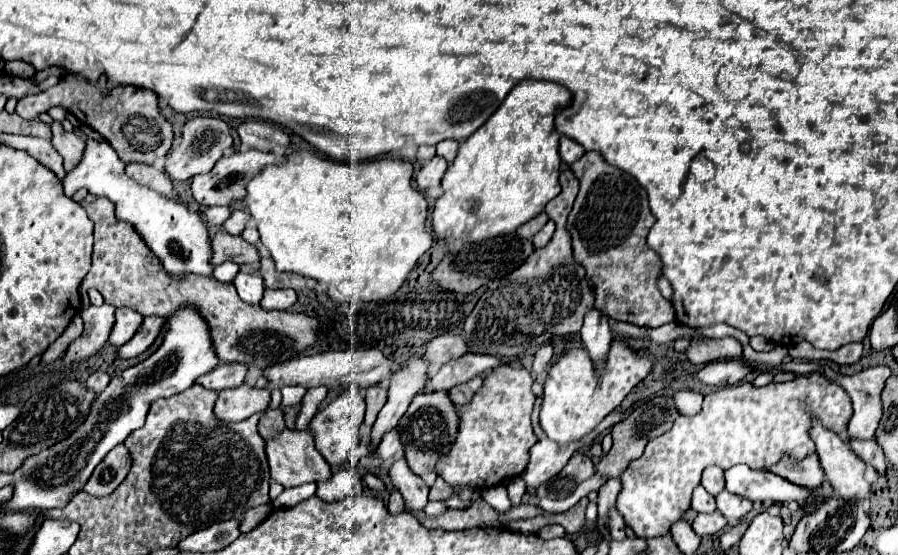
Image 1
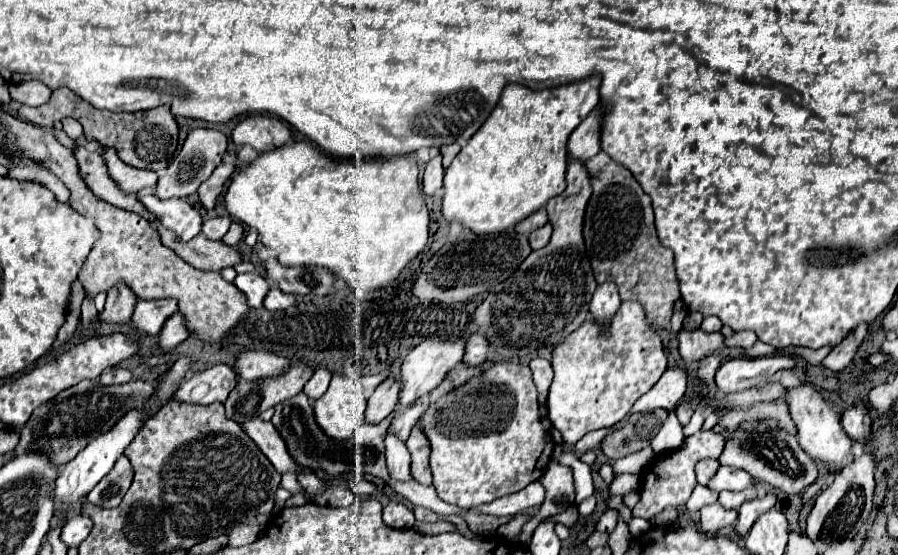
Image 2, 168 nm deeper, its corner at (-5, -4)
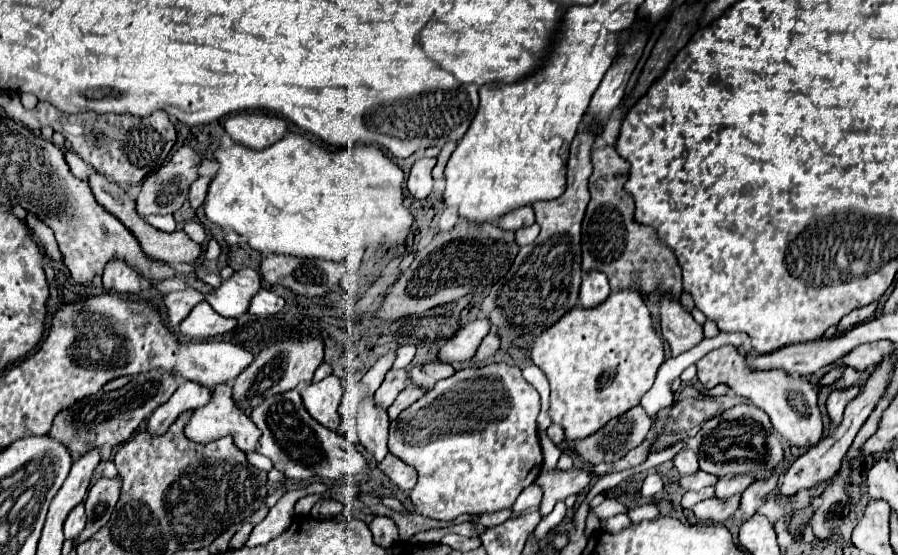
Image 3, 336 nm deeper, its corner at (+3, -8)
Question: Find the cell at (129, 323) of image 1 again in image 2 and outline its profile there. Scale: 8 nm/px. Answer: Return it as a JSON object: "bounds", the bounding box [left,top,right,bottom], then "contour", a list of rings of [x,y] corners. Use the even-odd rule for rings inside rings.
{"bounds":[130,300,176,334],"contour":[[[140,300],[134,308],[130,326],[138,334],[158,334],[164,320],[176,312],[176,300]]]}

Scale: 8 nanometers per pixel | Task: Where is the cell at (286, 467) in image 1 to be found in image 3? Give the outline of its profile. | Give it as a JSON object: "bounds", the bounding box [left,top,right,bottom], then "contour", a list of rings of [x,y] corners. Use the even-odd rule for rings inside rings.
{"bounds":[184,384,260,452],"contour":[[[218,384],[218,388],[212,390],[212,398],[208,404],[204,404],[202,408],[196,408],[184,428],[184,434],[188,440],[194,440],[198,444],[210,444],[222,436],[232,436],[236,446],[244,452],[254,450],[260,432],[256,428],[256,424],[252,424],[252,420],[244,414],[242,408],[238,408],[238,404],[232,398],[232,388],[228,384]]]}

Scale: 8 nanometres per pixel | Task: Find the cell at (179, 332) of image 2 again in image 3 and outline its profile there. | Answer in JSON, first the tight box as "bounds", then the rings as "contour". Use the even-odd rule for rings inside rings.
{"bounds":[180,302,236,338],"contour":[[[200,302],[198,306],[194,306],[194,310],[180,324],[180,332],[188,338],[218,336],[218,334],[226,334],[234,328],[236,328],[234,318],[218,316],[206,302]]]}

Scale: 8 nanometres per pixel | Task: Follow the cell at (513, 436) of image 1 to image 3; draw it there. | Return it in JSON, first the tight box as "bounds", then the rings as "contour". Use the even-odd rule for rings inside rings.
{"bounds":[388,364,542,520],"contour":[[[508,364],[458,370],[402,410],[400,416],[390,422],[388,452],[416,468],[418,484],[412,488],[410,500],[418,512],[434,520],[454,520],[462,514],[480,516],[512,508],[518,494],[536,480],[542,468],[542,448],[536,430],[538,412],[538,392],[524,380],[518,366]]]}

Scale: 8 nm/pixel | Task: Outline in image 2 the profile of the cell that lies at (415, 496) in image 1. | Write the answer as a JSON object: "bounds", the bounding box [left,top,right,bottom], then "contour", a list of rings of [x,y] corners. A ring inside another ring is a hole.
{"bounds":[386,434,412,482],"contour":[[[386,434],[386,462],[388,462],[390,478],[400,480],[400,482],[412,480],[412,476],[410,476],[410,452],[408,452],[406,444],[392,434]]]}

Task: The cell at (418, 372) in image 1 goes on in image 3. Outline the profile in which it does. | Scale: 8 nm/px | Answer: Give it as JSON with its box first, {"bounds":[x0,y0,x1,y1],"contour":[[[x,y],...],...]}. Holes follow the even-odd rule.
{"bounds":[440,316,490,362],"contour":[[[480,316],[474,322],[468,322],[464,328],[460,328],[442,348],[440,348],[440,362],[462,362],[470,360],[474,352],[478,350],[478,344],[484,340],[484,336],[490,332],[490,322]]]}

